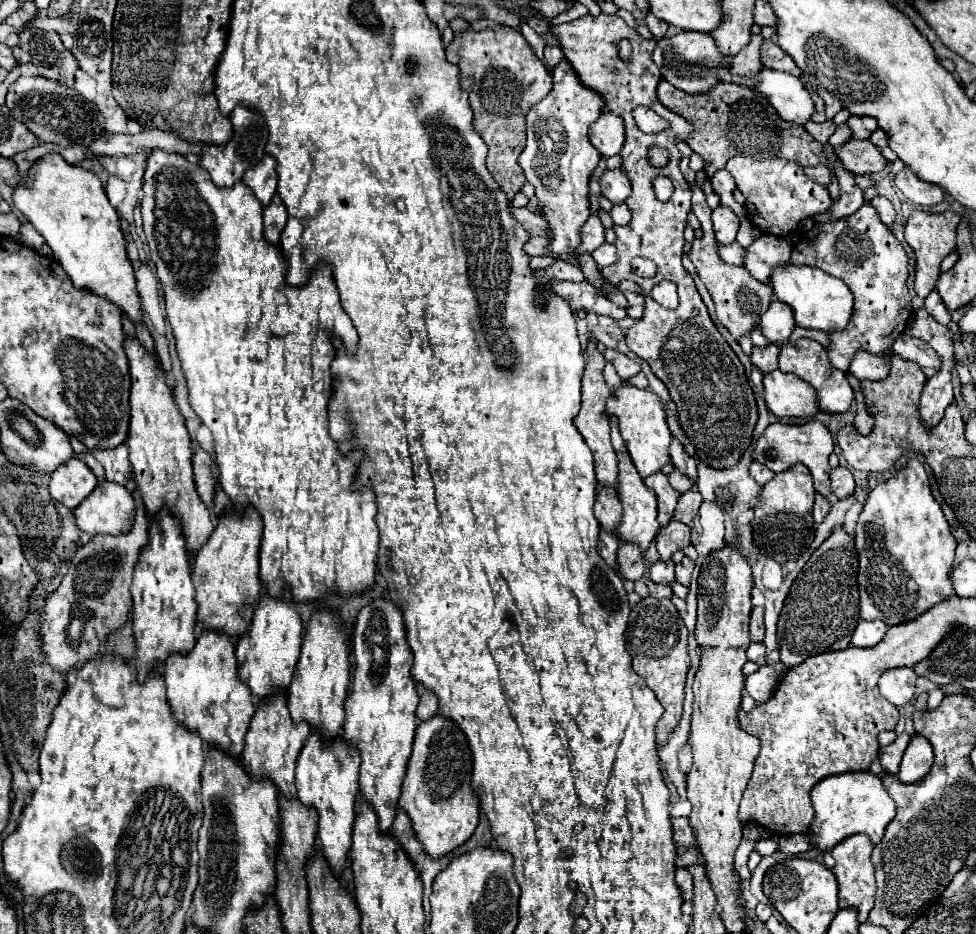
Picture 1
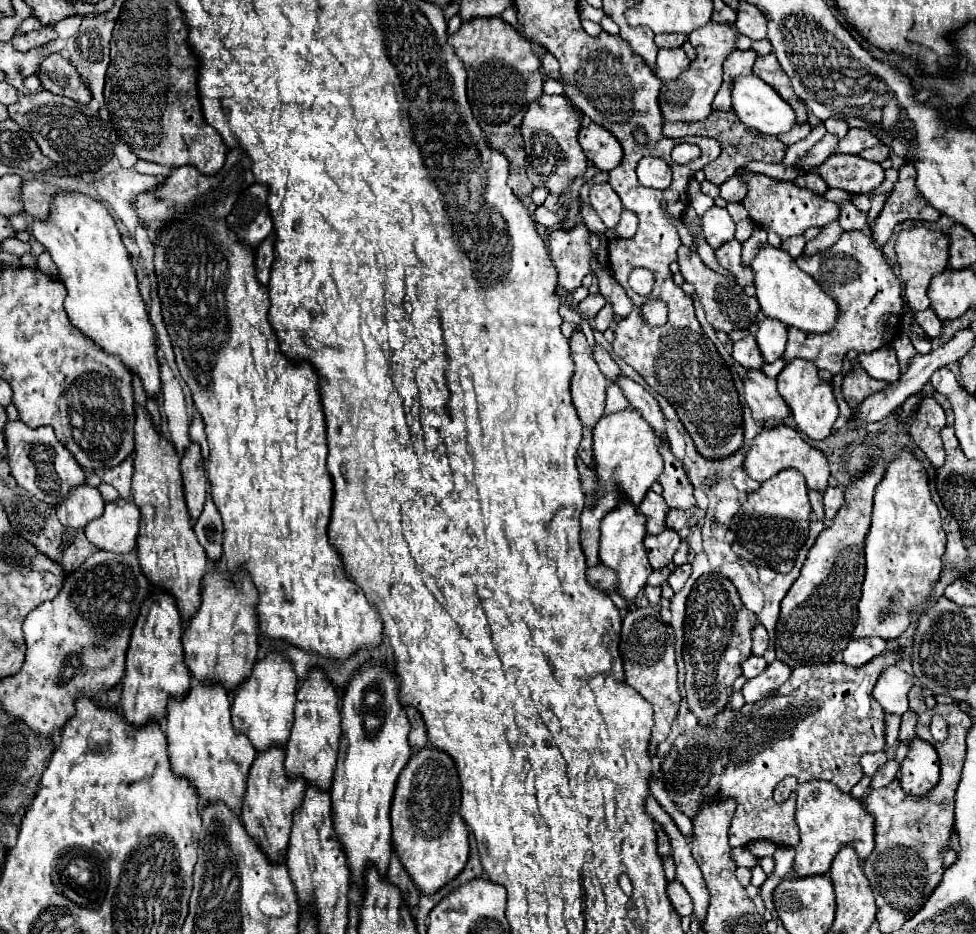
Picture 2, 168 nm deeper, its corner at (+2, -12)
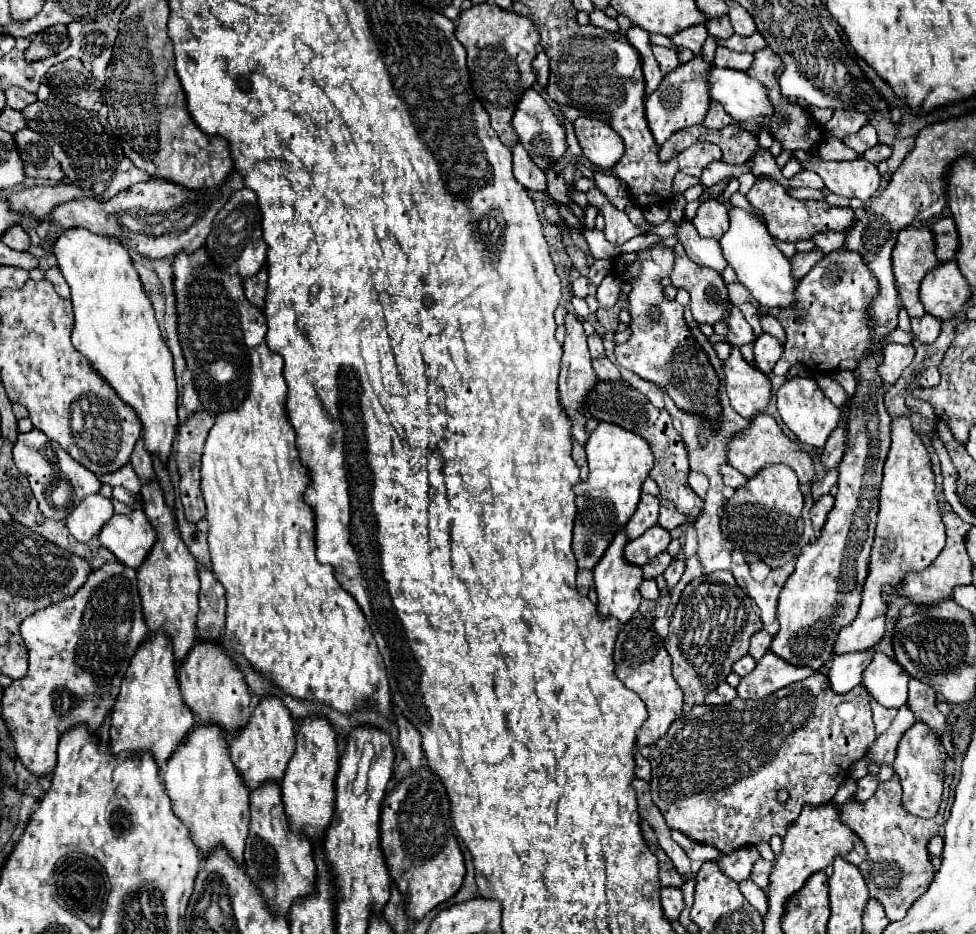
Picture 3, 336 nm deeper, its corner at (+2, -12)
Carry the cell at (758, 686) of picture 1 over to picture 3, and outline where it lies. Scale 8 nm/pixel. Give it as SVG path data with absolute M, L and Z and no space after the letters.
M765 652L765 656L761 656L761 660L757 660L755 670L749 672L745 678L741 678L741 682L735 690L737 690L739 698L745 698L745 700L759 698L761 700L761 698L777 692L779 688L789 686L791 682L809 678L815 672L821 672L821 670L785 664L785 660L777 658L773 652Z

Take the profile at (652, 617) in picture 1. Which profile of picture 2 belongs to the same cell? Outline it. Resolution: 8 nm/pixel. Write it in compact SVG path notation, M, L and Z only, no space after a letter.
M655 606L631 608L623 620L619 652L625 666L625 682L633 686L645 700L649 700L655 710L655 726L649 742L649 752L653 756L657 746L671 732L671 724L679 712L681 702L681 690L677 684L677 666L675 666L675 632L671 624L661 620L661 614Z

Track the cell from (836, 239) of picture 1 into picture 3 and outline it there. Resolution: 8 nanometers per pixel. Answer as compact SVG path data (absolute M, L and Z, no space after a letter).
M845 248L823 256L797 286L797 308L781 308L779 324L787 332L783 356L773 368L775 376L785 376L793 364L805 364L811 372L831 374L841 360L859 360L869 348L867 306L877 296L877 280L857 252Z

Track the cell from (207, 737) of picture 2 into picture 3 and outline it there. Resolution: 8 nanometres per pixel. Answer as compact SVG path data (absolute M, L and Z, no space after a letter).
M195 724L185 744L181 744L167 762L163 778L171 808L189 828L189 836L201 856L207 858L213 850L225 848L237 864L243 864L245 838L249 832L249 790L229 758L225 734L215 726Z

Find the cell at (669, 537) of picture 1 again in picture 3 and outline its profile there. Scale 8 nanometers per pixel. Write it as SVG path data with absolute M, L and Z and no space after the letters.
M653 526L645 534L641 534L637 540L631 540L625 546L625 560L637 566L643 566L657 554L665 552L669 542L671 542L669 532L661 526Z

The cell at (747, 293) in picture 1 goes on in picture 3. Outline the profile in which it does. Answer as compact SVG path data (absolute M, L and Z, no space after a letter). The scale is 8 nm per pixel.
M677 244L673 252L675 264L669 278L675 288L683 288L691 294L689 306L693 318L699 324L715 324L725 320L725 314L729 314L729 296L721 274L689 260L681 244Z

